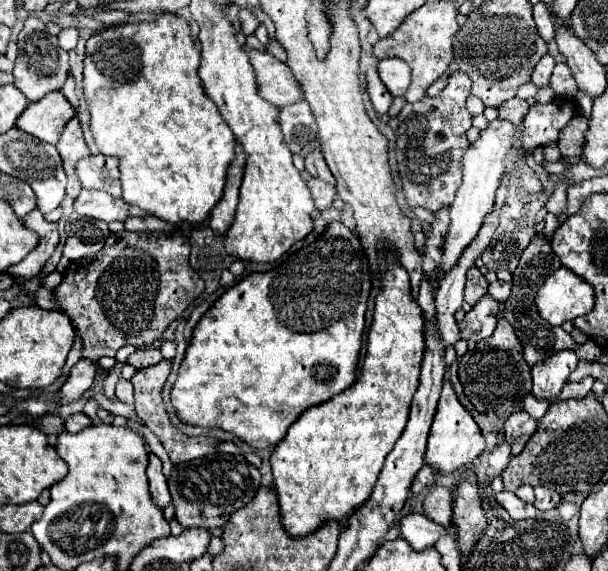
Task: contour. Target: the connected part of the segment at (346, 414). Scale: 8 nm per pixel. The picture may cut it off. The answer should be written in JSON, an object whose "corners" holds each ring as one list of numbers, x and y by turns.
{"corners":[[392,257,382,281,382,293,376,299,374,321,368,333,368,349,364,357,362,371,352,387,338,393,336,397,306,409,302,417,288,429,286,437,276,445,270,465,274,475,274,493,280,507,280,523,288,537,304,539,316,533,330,521,344,523,352,513,364,505,370,497,384,457,392,451,394,443,402,435,410,411,410,401,420,377,420,361,424,353,424,319,420,317,420,307,410,297,410,281,404,267,400,267]]}

